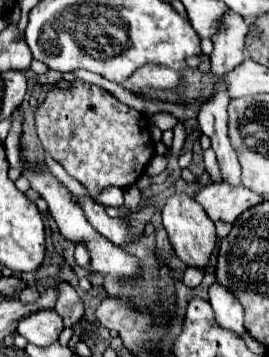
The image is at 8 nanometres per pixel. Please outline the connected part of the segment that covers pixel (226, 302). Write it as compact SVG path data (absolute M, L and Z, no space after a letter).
M211 285L209 287L209 303L215 311L215 319L217 319L219 327L233 331L239 337L243 337L247 333L243 307L233 295L229 295L229 291L225 287Z

